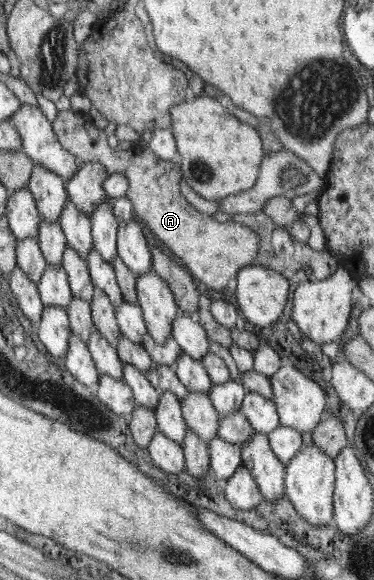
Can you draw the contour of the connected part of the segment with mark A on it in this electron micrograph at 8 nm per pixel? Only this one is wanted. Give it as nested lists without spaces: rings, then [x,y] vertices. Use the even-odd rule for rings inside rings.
[[[75,110],[59,111],[52,122],[64,147],[77,155],[79,162],[100,162],[108,174],[123,173],[129,179],[126,197],[133,204],[133,215],[147,225],[151,234],[183,260],[192,277],[205,286],[225,291],[229,280],[241,269],[253,265],[259,251],[259,236],[254,229],[239,222],[217,222],[215,218],[195,210],[181,194],[181,166],[177,159],[166,161],[151,149],[136,142],[131,149],[113,149],[107,143],[109,130],[97,130],[91,116]]]

